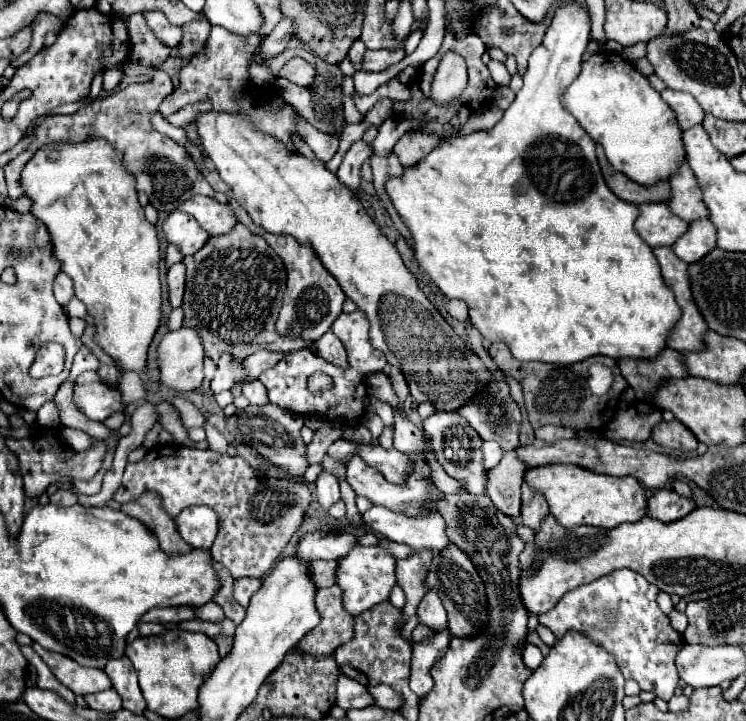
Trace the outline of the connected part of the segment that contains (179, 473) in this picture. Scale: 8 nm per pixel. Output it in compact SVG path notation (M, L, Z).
M158 445L152 447L146 457L138 463L128 463L124 471L124 481L120 491L114 495L118 503L130 503L138 499L144 491L154 491L162 499L162 509L176 517L184 507L206 505L218 515L218 537L212 545L212 559L222 563L234 577L256 577L262 579L266 571L274 565L290 537L298 531L304 511L310 505L310 489L294 479L258 479L254 469L242 457L220 455L214 451L198 451L182 445Z

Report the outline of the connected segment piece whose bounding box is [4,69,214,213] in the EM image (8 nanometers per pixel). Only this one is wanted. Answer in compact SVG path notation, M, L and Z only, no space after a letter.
M152 69L152 73L154 73L154 77L146 83L126 85L108 97L94 99L92 103L88 103L86 107L82 107L80 111L76 111L72 115L50 115L40 125L36 125L32 129L32 133L36 135L34 143L22 155L8 161L4 167L8 195L12 199L16 199L24 193L24 191L20 191L20 185L18 185L20 171L24 169L24 163L28 163L28 159L36 153L36 149L40 145L50 145L52 141L84 141L90 137L102 137L116 151L122 151L124 167L136 177L136 189L144 191L148 195L150 203L158 211L172 213L176 209L176 203L182 203L198 193L214 197L212 187L208 185L204 175L200 175L200 171L196 169L196 163L188 155L188 151L182 145L178 145L176 141L172 141L170 137L152 129L152 125L150 125L150 113L156 111L160 101L172 93L170 77L160 69Z

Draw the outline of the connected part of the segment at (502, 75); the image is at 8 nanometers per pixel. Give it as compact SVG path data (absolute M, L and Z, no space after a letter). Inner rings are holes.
M492 59L492 61L488 63L488 69L490 69L490 73L492 73L492 79L494 79L498 85L510 85L510 73L506 71L504 63Z

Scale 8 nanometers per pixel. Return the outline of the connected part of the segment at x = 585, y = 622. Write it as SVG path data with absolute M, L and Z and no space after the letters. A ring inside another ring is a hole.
M616 569L610 575L604 575L592 583L580 585L576 589L572 589L570 593L566 593L554 609L550 609L548 613L540 615L540 623L546 625L548 629L552 629L552 633L560 639L564 637L568 631L578 631L584 637L592 639L594 643L598 643L600 647L604 647L610 655L614 655L624 679L634 679L642 691L650 691L656 697L668 701L674 695L674 689L678 687L678 671L674 665L674 657L680 651L680 647L684 647L684 639L678 631L672 629L670 619L660 611L656 597L658 597L660 589L652 583L648 583L640 573L632 571L632 569Z

